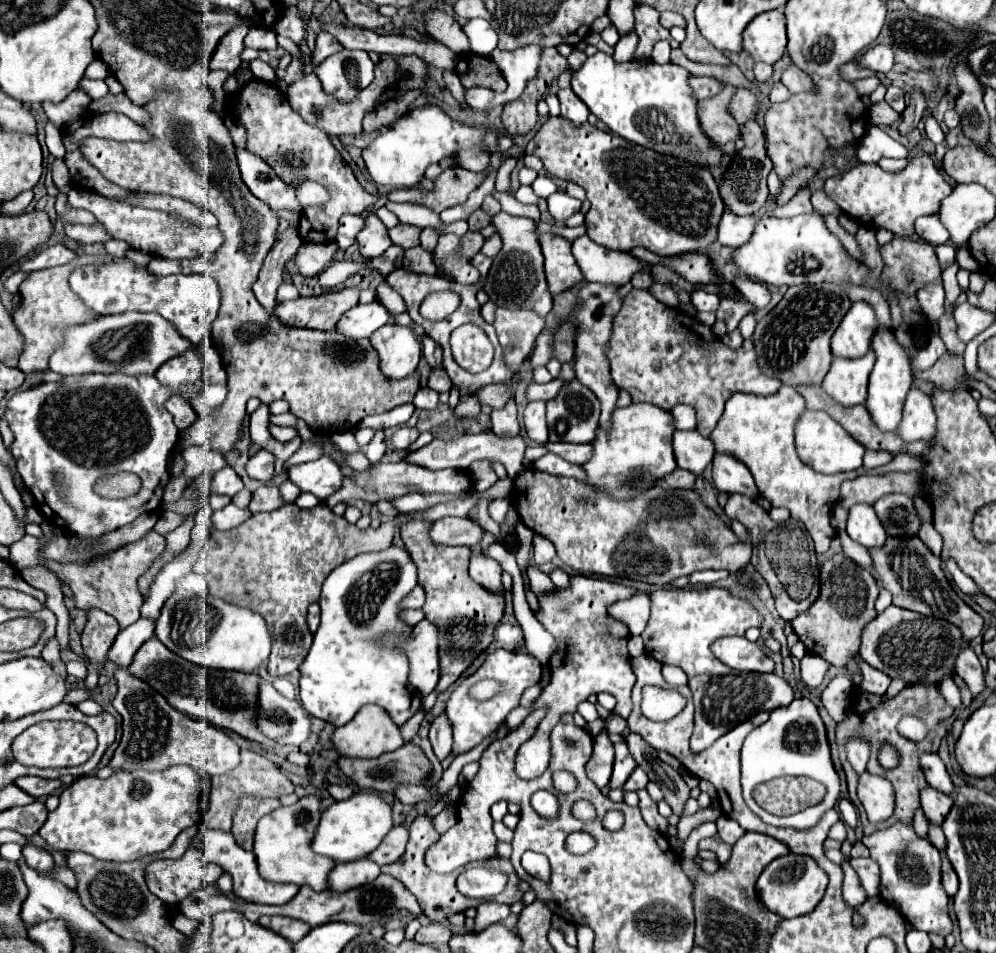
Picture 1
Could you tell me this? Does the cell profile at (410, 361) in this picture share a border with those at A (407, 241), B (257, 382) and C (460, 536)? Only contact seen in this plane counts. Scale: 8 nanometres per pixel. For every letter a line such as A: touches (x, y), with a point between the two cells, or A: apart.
A: apart
B: touches (379, 364)
C: apart

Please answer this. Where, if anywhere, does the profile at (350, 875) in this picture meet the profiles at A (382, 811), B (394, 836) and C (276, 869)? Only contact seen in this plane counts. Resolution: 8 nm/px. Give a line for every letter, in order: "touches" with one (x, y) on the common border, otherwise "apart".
A: touches (352, 860)
B: touches (373, 860)
C: touches (328, 875)

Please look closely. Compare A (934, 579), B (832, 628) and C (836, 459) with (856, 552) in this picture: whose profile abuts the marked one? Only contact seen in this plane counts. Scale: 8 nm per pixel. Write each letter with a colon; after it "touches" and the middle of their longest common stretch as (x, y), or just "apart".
A: touches (872, 560)
B: touches (856, 562)
C: apart

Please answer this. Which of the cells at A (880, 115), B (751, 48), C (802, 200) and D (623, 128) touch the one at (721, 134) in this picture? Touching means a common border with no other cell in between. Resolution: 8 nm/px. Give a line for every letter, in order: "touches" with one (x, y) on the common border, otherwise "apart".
A: apart
B: apart
C: apart
D: touches (702, 128)

